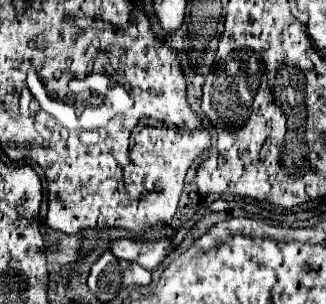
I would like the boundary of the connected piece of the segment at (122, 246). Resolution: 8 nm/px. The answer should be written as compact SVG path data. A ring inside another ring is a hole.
M116 239L112 243L112 253L120 259L136 261L144 269L154 271L156 265L168 255L164 241L132 241L132 239Z

